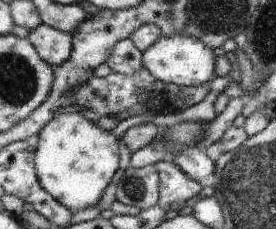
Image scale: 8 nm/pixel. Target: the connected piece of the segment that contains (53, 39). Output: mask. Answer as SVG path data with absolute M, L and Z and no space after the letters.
M42 24L30 32L27 38L39 56L53 67L64 65L73 56L73 36L70 33Z

